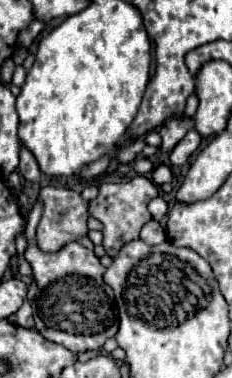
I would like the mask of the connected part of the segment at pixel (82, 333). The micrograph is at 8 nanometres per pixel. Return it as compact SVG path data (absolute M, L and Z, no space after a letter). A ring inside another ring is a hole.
M34 242L26 248L26 260L32 266L34 280L42 290L36 302L36 330L42 332L48 340L66 346L72 352L86 352L86 350L100 350L106 338L116 336L118 320L116 310L110 298L104 292L104 266L94 256L92 250L84 248L78 242L66 244L62 250L48 254L42 252ZM70 276L84 276L84 278L70 278Z

